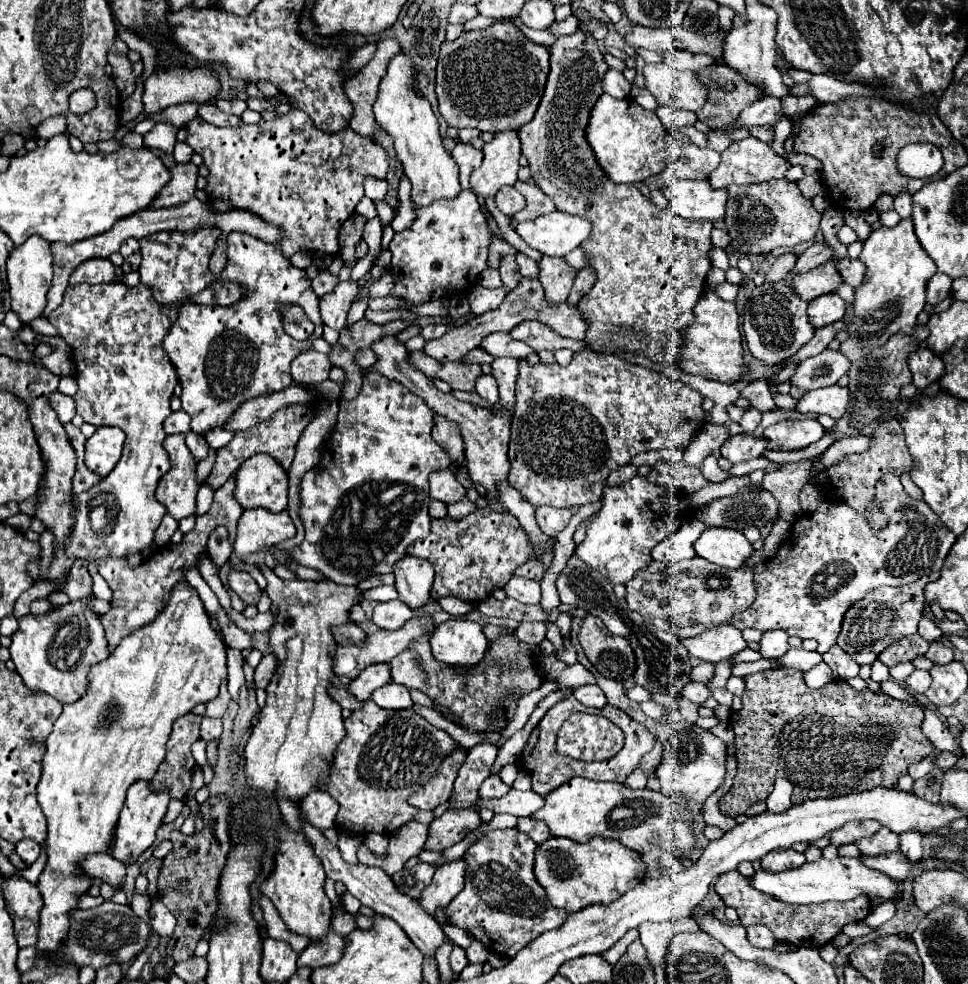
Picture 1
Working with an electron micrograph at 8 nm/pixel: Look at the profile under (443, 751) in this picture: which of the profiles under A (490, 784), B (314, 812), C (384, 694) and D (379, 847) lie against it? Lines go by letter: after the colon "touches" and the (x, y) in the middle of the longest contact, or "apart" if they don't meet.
A: apart
B: touches (336, 801)
C: touches (388, 708)
D: touches (376, 833)

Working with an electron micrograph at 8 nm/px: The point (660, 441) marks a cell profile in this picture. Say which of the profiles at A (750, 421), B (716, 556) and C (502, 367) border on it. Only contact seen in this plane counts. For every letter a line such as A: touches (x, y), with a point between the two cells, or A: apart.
A: apart
B: apart
C: touches (515, 385)

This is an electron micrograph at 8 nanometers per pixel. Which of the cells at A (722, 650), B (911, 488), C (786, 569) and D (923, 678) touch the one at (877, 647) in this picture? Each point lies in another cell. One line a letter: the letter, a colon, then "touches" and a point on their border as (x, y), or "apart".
A: apart
B: apart
C: touches (865, 596)
D: apart

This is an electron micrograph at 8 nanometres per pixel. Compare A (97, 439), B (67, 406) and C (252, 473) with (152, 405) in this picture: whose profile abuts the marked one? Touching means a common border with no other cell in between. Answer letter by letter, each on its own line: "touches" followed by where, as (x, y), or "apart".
A: touches (122, 446)
B: touches (75, 404)
C: apart

